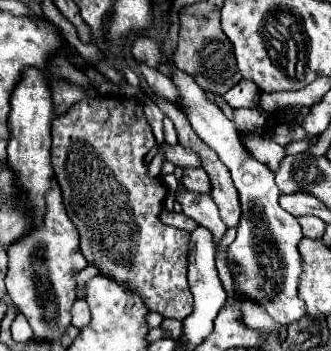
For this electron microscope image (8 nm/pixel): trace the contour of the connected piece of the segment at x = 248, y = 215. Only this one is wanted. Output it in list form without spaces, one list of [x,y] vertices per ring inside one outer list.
[[[171,62],[173,66],[173,82],[177,84],[177,90],[181,94],[181,102],[183,102],[183,110],[185,110],[185,116],[189,118],[193,130],[197,132],[197,136],[217,152],[219,160],[229,168],[231,172],[231,178],[233,178],[233,184],[235,188],[239,190],[239,198],[241,198],[241,208],[243,208],[243,214],[241,214],[241,222],[237,226],[237,238],[233,240],[233,244],[229,246],[229,258],[233,262],[237,262],[237,268],[241,270],[241,278],[237,280],[237,290],[243,290],[243,294],[251,296],[259,306],[263,306],[269,314],[273,314],[273,318],[281,324],[281,326],[289,326],[293,322],[297,322],[301,316],[305,316],[305,304],[299,300],[297,296],[297,286],[299,286],[299,276],[301,276],[301,254],[297,250],[297,244],[299,240],[303,238],[301,234],[301,226],[297,222],[297,218],[293,218],[287,210],[281,210],[279,206],[279,188],[273,180],[273,172],[263,166],[261,162],[257,162],[245,148],[243,144],[239,142],[239,132],[235,128],[235,124],[231,120],[225,118],[225,114],[215,106],[211,104],[203,90],[199,88],[199,84],[185,72],[177,70],[175,64]]]

